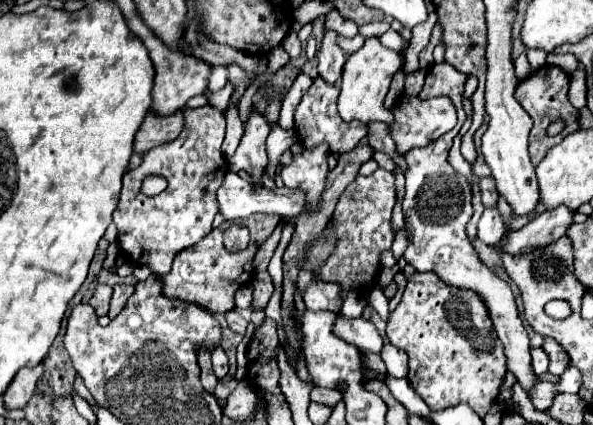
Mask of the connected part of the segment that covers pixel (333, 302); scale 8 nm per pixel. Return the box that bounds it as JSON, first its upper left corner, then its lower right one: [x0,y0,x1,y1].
[303,277,341,313]

